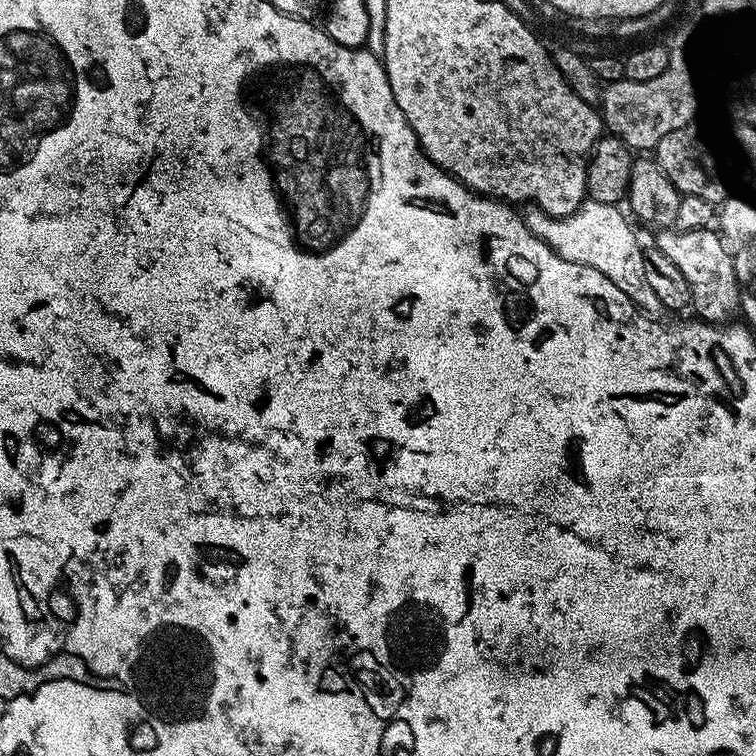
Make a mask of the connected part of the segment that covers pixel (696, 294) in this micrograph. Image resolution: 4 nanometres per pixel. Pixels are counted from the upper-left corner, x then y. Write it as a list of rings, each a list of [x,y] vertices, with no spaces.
[[[675,227],[661,228],[655,233],[654,247],[659,250],[666,258],[670,258],[670,262],[674,262],[674,266],[678,266],[678,270],[682,270],[682,278],[686,278],[686,282],[690,286],[690,294],[692,295],[691,307],[696,308],[696,312],[701,321],[705,324],[715,326],[724,326],[737,318],[740,311],[739,306],[739,286],[736,281],[736,265],[734,257],[724,249],[725,243],[715,231],[711,232],[711,227],[695,228],[690,232],[682,232]]]

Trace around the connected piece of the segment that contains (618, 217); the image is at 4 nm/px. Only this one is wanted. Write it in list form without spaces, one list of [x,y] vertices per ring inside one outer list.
[[[585,199],[578,210],[568,216],[548,216],[533,203],[523,207],[521,216],[527,229],[544,240],[560,257],[598,270],[614,282],[639,311],[651,319],[659,319],[664,309],[655,297],[654,290],[647,284],[643,247],[640,248],[635,232],[620,210],[614,204]]]

